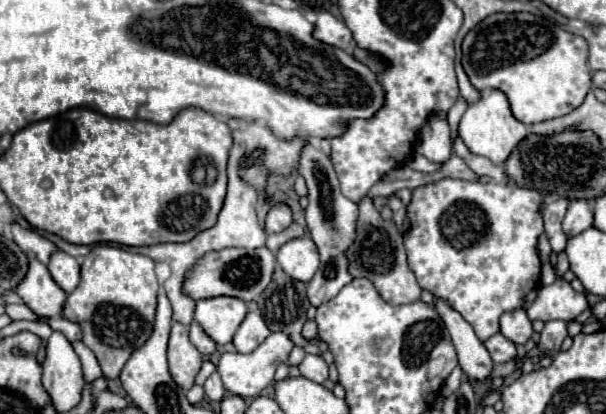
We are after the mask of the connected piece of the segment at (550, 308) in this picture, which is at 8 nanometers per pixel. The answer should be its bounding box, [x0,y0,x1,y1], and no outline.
[527,278,589,320]

